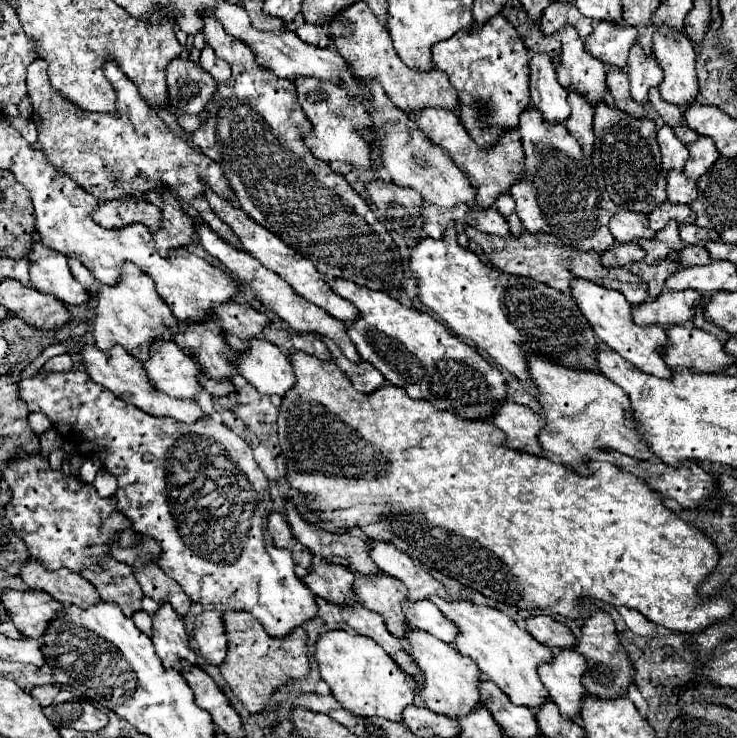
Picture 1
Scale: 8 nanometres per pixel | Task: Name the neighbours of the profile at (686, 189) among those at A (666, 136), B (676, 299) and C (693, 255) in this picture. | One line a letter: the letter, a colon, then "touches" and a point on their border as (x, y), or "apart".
A: touches (674, 169)
B: apart
C: apart

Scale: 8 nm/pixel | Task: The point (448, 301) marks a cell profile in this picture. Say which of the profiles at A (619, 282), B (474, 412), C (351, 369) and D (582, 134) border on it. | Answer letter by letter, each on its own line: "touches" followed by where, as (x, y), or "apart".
A: touches (530, 278)
B: touches (445, 325)
C: apart
D: apart

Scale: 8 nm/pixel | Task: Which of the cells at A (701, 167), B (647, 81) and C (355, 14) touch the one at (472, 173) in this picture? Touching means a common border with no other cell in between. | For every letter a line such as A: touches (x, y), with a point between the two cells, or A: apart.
A: apart
B: apart
C: touches (432, 106)

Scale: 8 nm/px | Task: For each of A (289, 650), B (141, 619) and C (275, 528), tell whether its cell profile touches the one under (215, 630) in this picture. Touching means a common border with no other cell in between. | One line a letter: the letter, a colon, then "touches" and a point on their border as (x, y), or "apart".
A: touches (225, 637)
B: apart
C: apart

